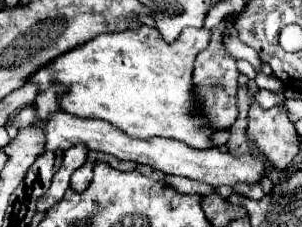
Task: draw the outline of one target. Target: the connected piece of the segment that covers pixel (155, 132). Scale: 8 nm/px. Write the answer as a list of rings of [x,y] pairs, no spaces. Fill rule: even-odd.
[[[139,27],[139,29],[125,29],[119,33],[101,33],[95,39],[83,43],[81,47],[75,47],[63,55],[59,55],[55,61],[51,61],[47,67],[39,69],[35,75],[31,75],[29,83],[37,83],[41,91],[45,91],[51,81],[59,81],[67,85],[67,93],[59,97],[61,107],[77,117],[93,117],[109,121],[111,125],[123,129],[127,135],[137,139],[151,139],[151,137],[165,137],[165,139],[177,139],[183,141],[189,147],[195,149],[211,149],[219,147],[213,145],[211,135],[215,129],[211,123],[201,115],[199,101],[195,101],[193,95],[193,61],[197,53],[201,53],[211,39],[211,31],[207,29],[185,29],[175,43],[165,43],[161,33],[155,27]]]

